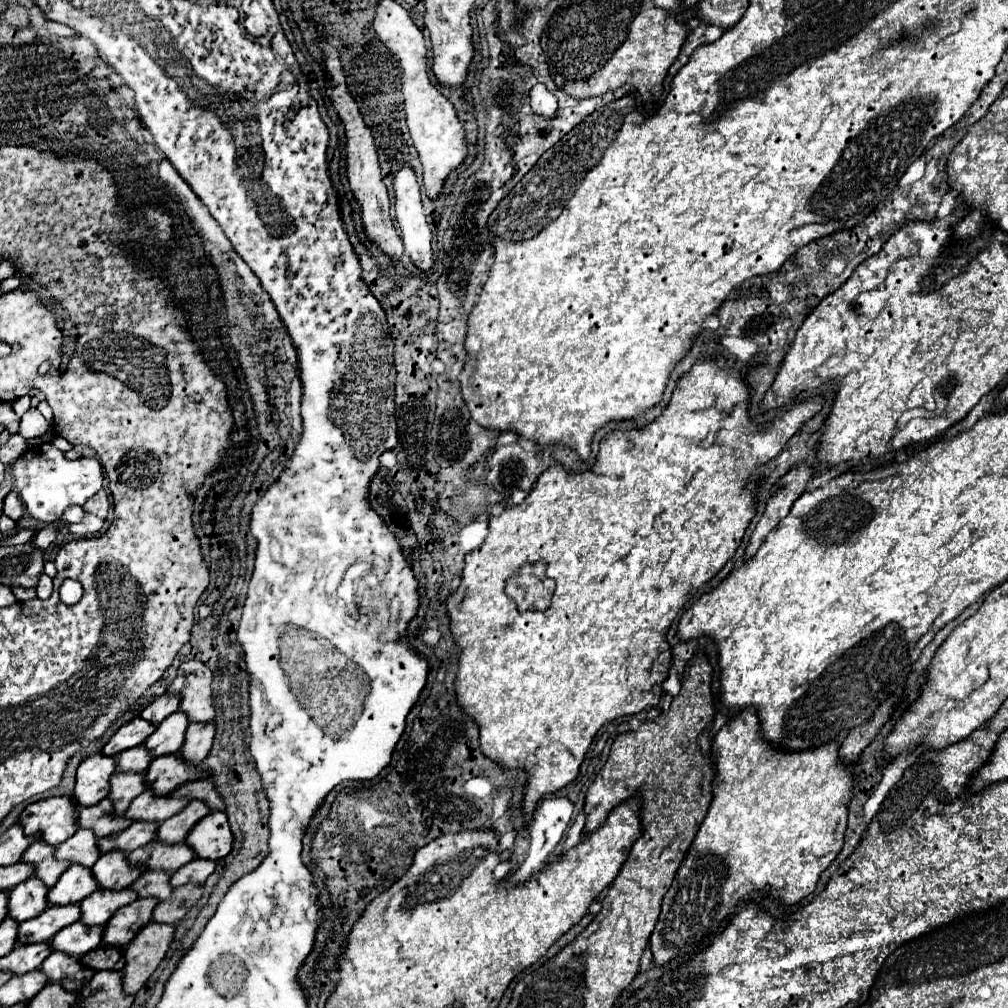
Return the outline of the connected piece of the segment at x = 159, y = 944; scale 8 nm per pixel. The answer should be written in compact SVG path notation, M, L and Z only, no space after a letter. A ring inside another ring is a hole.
M148 923L140 933L124 947L124 977L122 989L128 995L134 995L148 977L156 971L164 959L168 945L174 937L174 927L166 923Z

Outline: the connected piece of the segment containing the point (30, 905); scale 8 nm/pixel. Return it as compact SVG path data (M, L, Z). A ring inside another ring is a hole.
M30 877L28 881L16 885L8 893L8 917L22 923L40 915L48 907L46 893L48 887L36 877Z

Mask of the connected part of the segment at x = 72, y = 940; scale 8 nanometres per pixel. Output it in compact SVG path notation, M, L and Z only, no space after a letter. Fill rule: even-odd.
M72 923L64 931L56 933L50 945L52 945L52 951L60 951L70 957L82 957L84 953L100 945L102 941L100 937L102 937L102 927L88 927L88 925Z

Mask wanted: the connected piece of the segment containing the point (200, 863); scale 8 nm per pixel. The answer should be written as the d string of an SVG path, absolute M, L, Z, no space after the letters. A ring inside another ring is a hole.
M194 859L188 865L180 867L172 877L170 877L170 887L180 887L186 883L198 883L202 885L208 875L214 871L216 863L208 861L208 859Z

